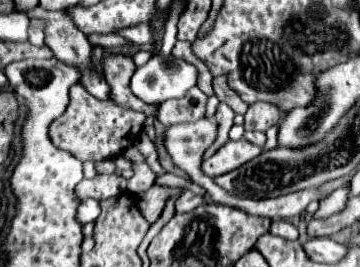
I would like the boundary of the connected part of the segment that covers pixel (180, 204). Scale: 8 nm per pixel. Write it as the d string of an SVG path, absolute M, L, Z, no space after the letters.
M183 189L181 197L177 199L177 213L189 213L189 211L193 211L195 207L199 207L203 201L205 201L203 197L191 193L189 189Z

